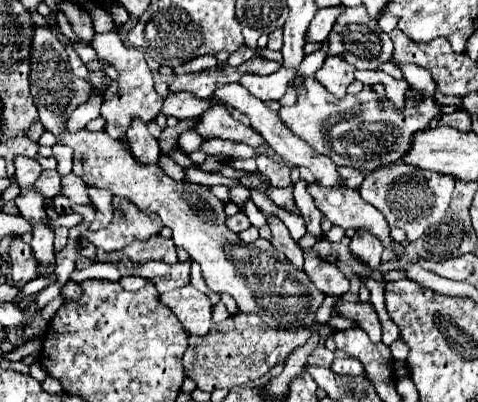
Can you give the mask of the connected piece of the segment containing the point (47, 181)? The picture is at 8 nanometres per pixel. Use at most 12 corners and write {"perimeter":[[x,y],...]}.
{"perimeter":[[43,170],[37,192],[57,196],[61,190],[61,176],[57,170]]}

